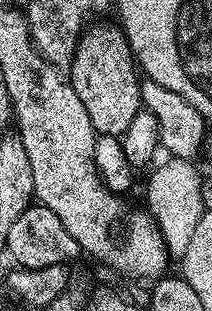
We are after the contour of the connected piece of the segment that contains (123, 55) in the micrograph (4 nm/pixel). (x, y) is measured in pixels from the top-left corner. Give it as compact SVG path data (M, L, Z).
M105 21L94 22L81 32L81 40L77 42L73 60L67 68L67 78L79 101L83 101L83 109L87 109L87 117L91 117L91 125L98 136L121 137L137 111L142 110L142 80L125 32L116 22L101 22Z

